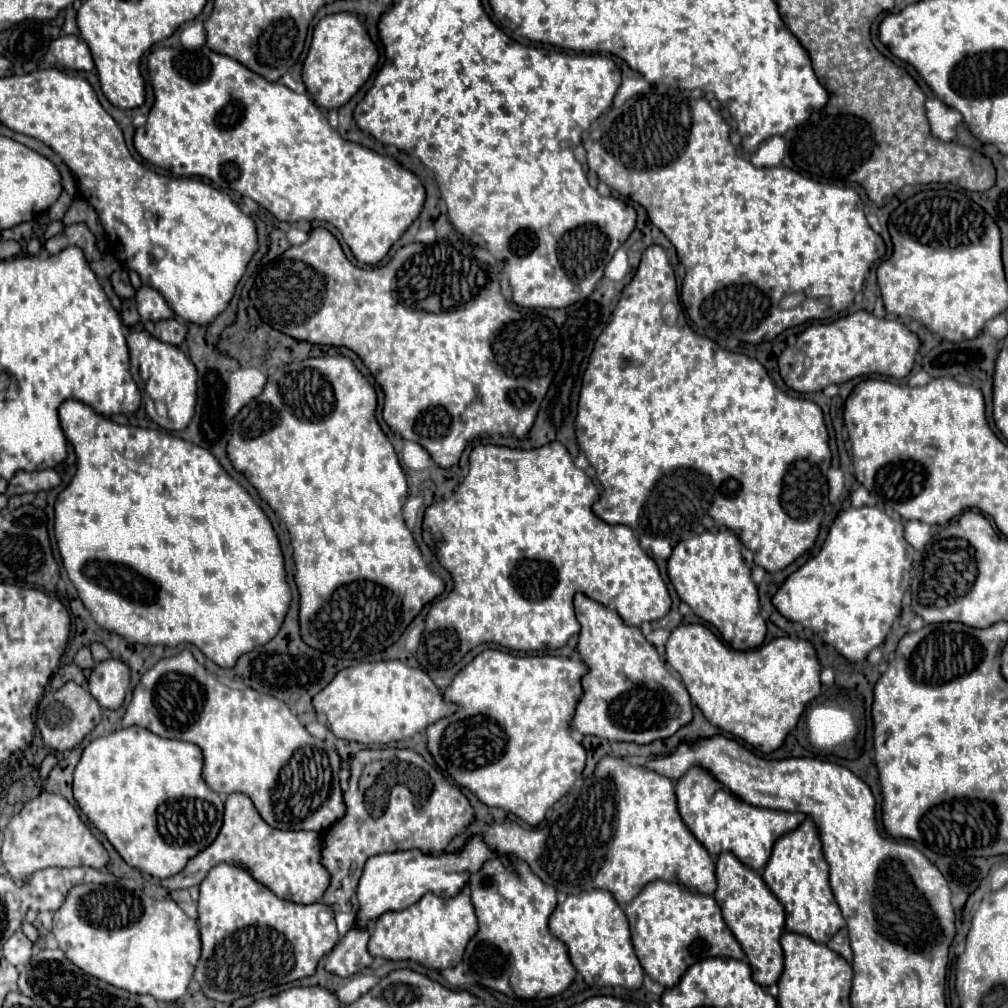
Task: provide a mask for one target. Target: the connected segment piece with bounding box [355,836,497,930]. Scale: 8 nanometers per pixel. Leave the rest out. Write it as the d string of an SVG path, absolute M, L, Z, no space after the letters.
M473 836L459 854L441 854L429 856L419 850L407 852L393 852L393 854L379 854L365 862L363 876L357 884L357 912L355 912L355 926L359 930L369 930L377 918L385 912L405 910L407 906L419 902L427 892L433 892L441 898L451 898L459 894L469 876L481 868L481 864L489 858L495 858L495 852L489 852L481 836Z

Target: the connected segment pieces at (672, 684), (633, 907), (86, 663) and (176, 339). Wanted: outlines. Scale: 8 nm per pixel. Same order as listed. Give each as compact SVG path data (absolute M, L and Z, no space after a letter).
M585 594L575 596L575 616L581 624L577 650L589 666L583 678L583 696L571 728L615 742L651 744L673 736L693 720L693 704L683 682L665 666L641 628L629 626L615 608L603 606Z
M655 880L647 884L639 896L625 906L631 924L631 940L635 954L655 982L665 988L675 986L681 974L701 958L737 958L745 960L745 952L721 916L721 908L713 896L683 888L677 882Z
M87 646L81 648L81 650L77 652L77 656L75 656L75 664L77 664L79 668L83 668L83 670L91 670L91 668L95 666L95 660L93 660L91 650L89 650Z
M161 320L161 322L145 322L143 328L155 336L157 340L165 342L165 344L173 344L173 346L181 346L185 342L185 334L187 328L183 324L179 324L177 320Z

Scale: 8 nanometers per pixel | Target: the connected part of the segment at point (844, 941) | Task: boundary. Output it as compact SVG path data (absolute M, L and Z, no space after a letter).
M839 930L827 944L831 950L835 950L837 954L841 954L847 962L853 960L853 952L851 952L851 946L849 946L849 936L847 936L847 930Z

